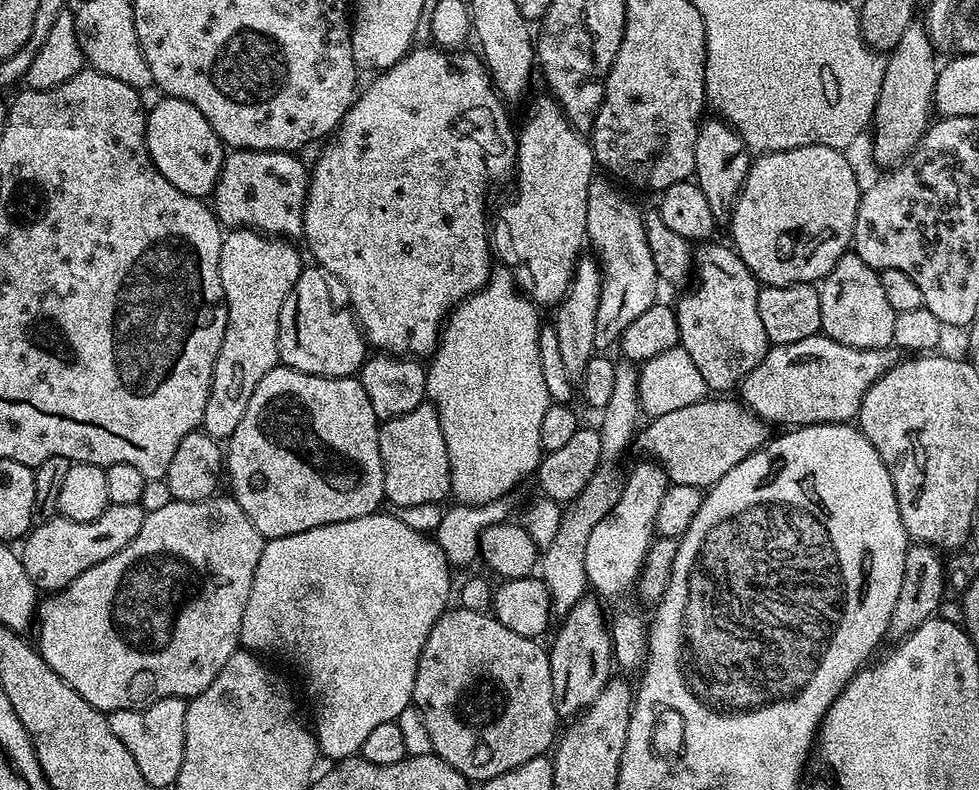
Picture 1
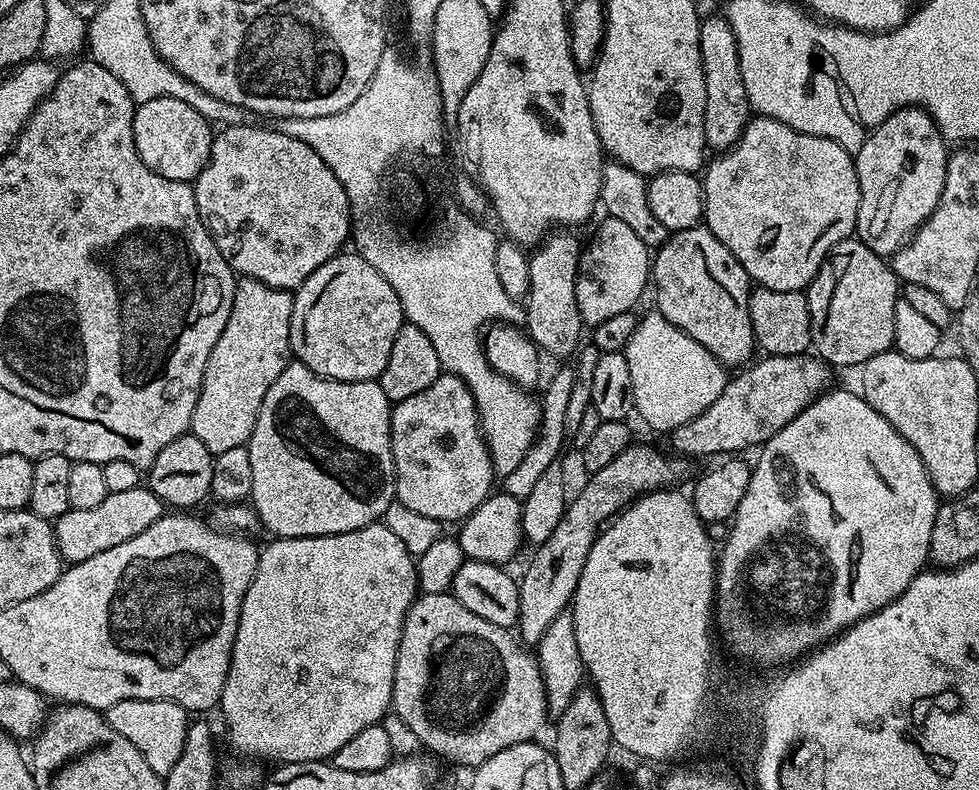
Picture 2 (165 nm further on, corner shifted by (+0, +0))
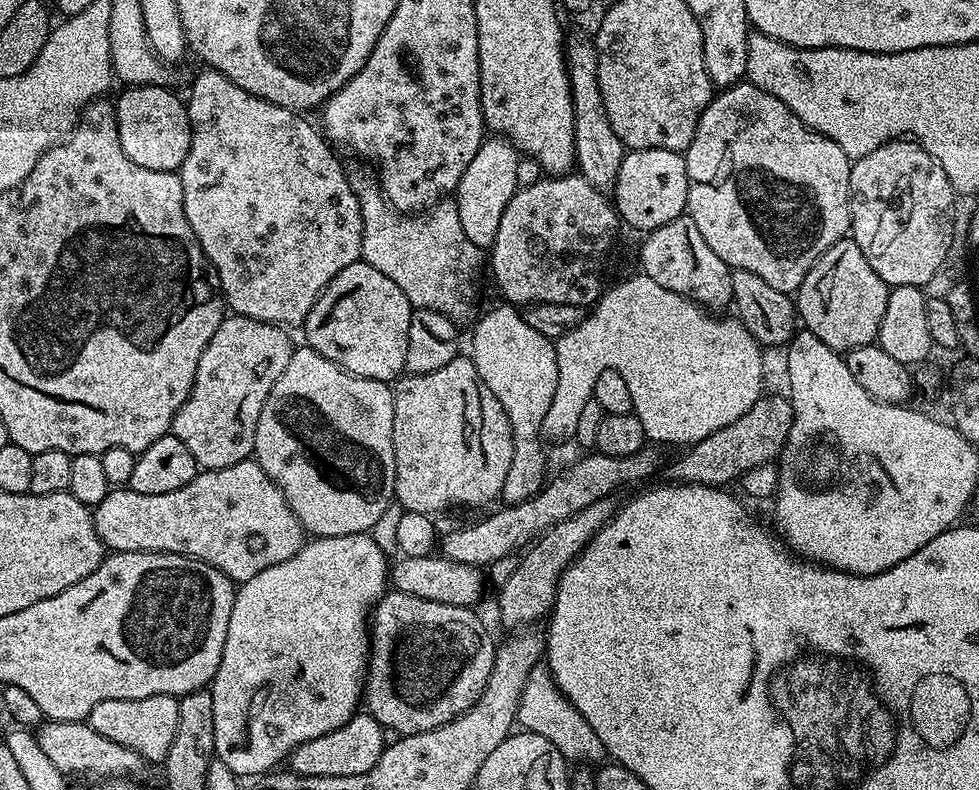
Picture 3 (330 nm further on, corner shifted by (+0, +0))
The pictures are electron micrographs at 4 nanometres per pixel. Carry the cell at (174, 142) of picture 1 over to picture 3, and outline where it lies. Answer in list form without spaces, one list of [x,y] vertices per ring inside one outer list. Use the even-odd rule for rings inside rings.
[[[138,85],[125,87],[120,97],[115,97],[118,138],[126,158],[146,166],[146,170],[176,172],[192,145],[192,131],[188,105],[165,85]]]

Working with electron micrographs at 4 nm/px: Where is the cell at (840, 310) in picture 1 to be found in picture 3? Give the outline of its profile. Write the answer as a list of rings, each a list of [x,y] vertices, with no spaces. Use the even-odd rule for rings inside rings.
[[[845,238],[830,246],[814,262],[810,274],[802,282],[800,289],[794,293],[794,303],[803,327],[807,331],[813,332],[826,346],[830,346],[834,351],[847,354],[855,350],[858,346],[866,346],[875,341],[878,330],[882,326],[882,314],[886,314],[886,302],[890,286],[874,274],[874,266],[866,262],[866,254],[858,247],[855,240]]]

